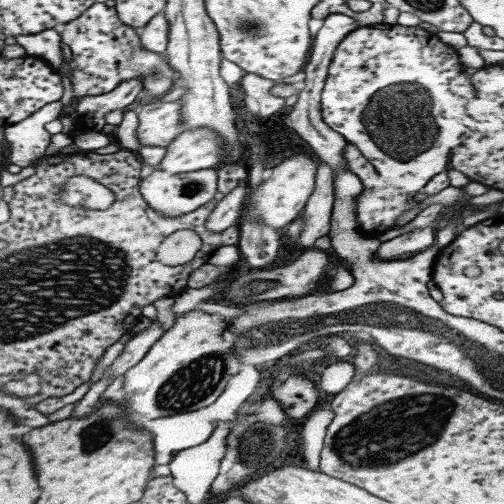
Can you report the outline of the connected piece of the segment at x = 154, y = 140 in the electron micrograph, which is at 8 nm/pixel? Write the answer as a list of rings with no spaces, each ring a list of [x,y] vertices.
[[[181,102],[147,103],[136,108],[135,138],[142,146],[166,146],[182,131],[180,128]]]

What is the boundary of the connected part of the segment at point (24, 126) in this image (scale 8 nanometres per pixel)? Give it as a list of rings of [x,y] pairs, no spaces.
[[[55,101],[39,107],[28,118],[4,127],[3,160],[21,168],[34,164],[39,157],[43,156],[49,144],[50,134],[44,126],[47,122],[59,118],[61,109],[61,103]]]

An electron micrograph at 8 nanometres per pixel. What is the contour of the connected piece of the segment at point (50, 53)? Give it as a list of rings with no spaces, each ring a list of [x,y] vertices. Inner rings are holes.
[[[45,28],[35,34],[21,34],[11,39],[25,50],[26,56],[35,56],[41,62],[47,62],[47,66],[58,70],[61,64],[64,47],[58,34],[58,28]]]

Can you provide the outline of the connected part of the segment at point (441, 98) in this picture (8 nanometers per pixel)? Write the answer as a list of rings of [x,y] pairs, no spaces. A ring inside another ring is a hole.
[[[379,23],[355,27],[337,44],[329,61],[320,94],[321,121],[357,147],[394,194],[415,194],[432,176],[449,168],[451,150],[461,144],[477,146],[481,120],[493,110],[491,100],[473,94],[464,67],[453,48],[443,44],[436,33],[419,26]]]

